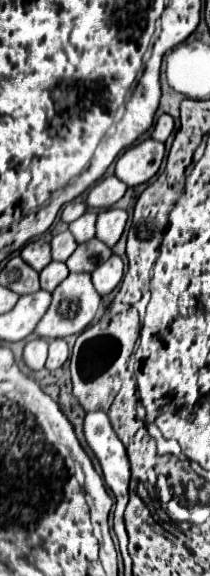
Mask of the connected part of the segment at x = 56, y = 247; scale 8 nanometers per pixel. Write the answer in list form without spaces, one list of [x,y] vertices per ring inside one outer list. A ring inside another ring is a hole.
[[[66,230],[62,234],[56,234],[52,238],[52,260],[56,262],[66,262],[70,258],[70,254],[76,250],[76,240],[72,238],[72,234]]]

